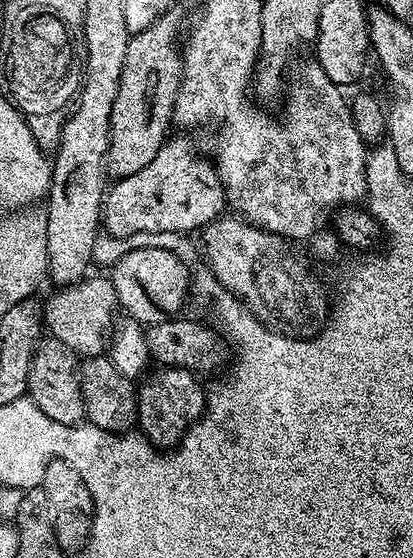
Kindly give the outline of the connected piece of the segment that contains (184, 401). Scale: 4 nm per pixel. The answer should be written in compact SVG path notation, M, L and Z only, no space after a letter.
M158 367L137 386L137 424L155 449L169 451L181 445L182 436L192 427L192 423L200 419L200 415L206 409L207 390L202 389L197 379L199 380L189 369Z

